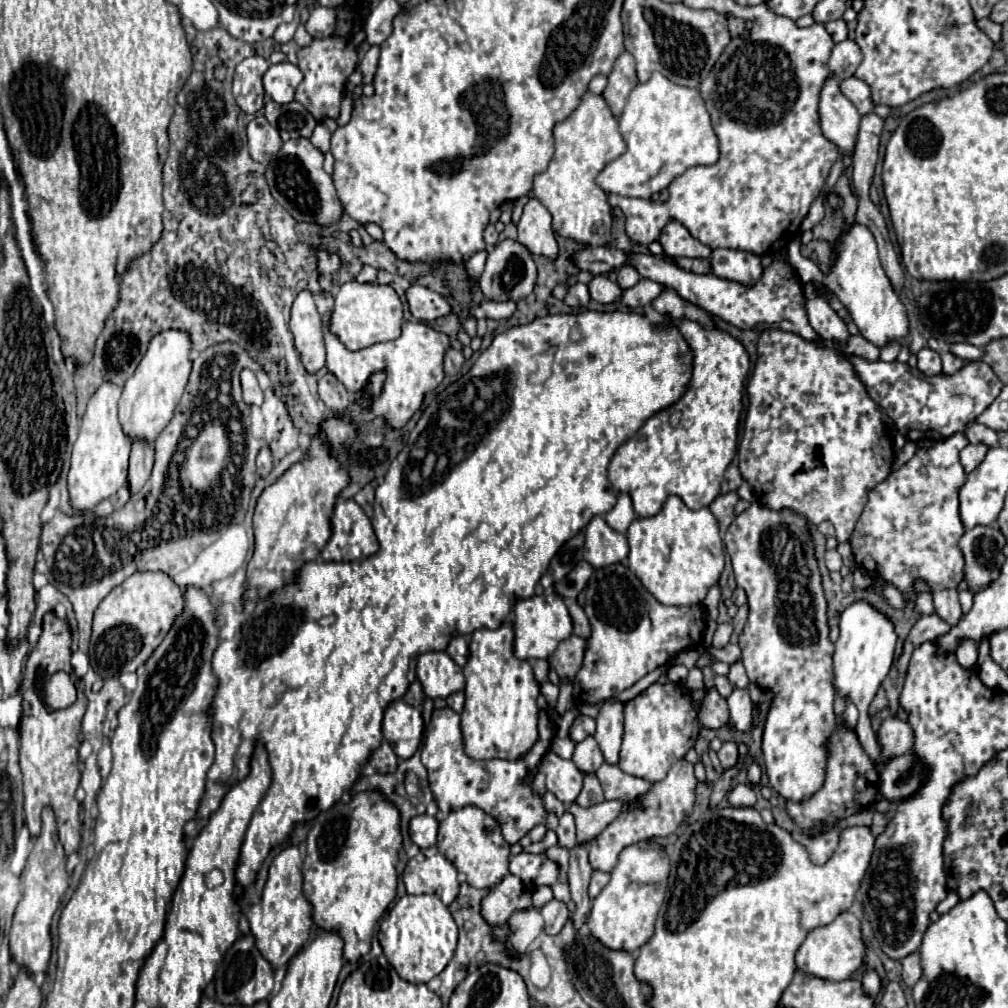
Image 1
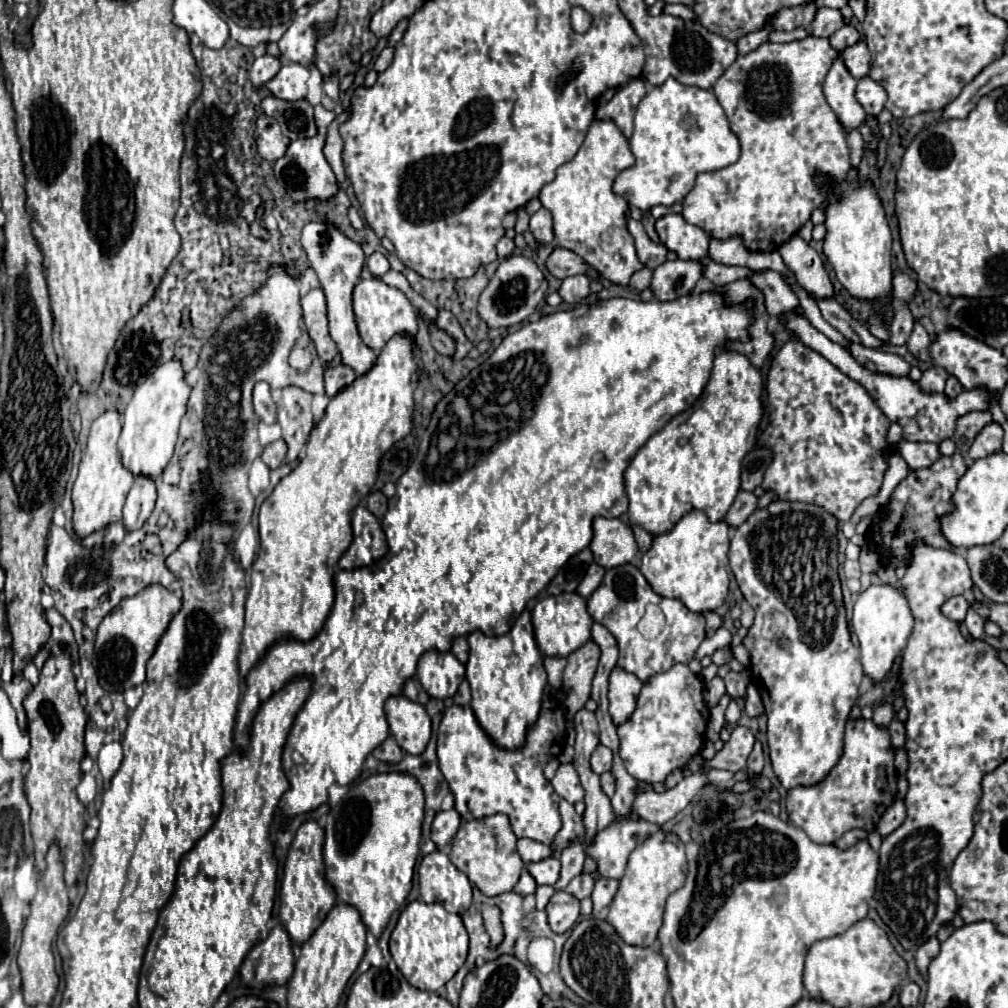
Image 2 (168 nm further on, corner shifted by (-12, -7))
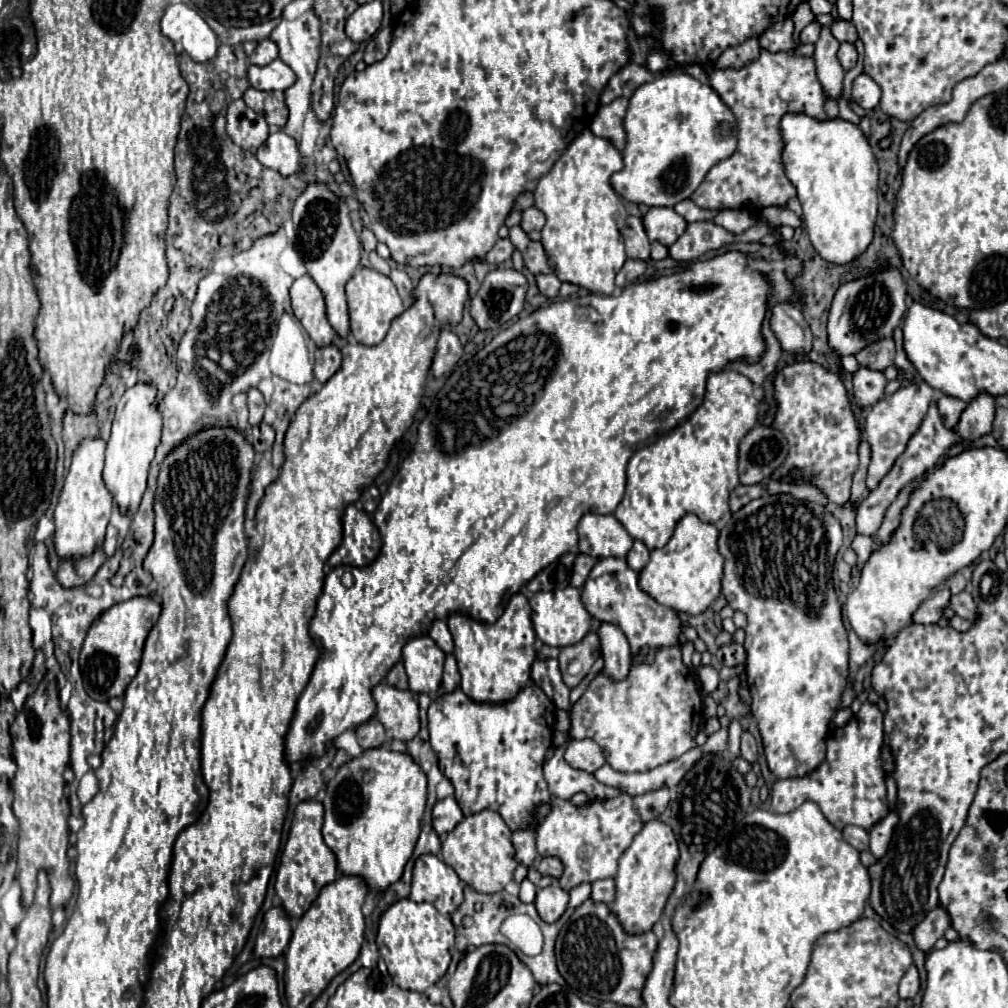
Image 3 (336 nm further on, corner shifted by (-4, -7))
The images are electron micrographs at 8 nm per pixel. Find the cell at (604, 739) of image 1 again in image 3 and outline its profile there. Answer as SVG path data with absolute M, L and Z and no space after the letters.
M600 622L598 636L602 640L602 656L604 656L604 672L610 678L626 678L630 670L630 644L624 636L624 632L610 622Z

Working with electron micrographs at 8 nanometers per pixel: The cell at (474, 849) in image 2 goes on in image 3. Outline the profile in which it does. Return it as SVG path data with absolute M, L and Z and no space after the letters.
M482 810L478 814L466 816L452 832L444 836L442 858L448 866L456 870L462 882L472 886L482 894L500 892L514 876L518 866L514 858L514 846L510 840L510 828L494 810Z

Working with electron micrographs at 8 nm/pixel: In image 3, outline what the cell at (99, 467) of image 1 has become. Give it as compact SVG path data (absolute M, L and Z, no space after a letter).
M100 438L84 440L74 452L70 470L66 474L60 500L54 510L54 548L62 560L80 560L90 556L96 546L104 540L108 518L112 512L112 496L108 494L102 468L104 468L104 448L106 442Z

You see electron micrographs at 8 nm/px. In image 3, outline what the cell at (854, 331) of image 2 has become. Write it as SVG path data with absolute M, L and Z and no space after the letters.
M884 338L884 342L862 350L860 354L856 354L856 360L860 362L860 366L870 368L870 370L886 370L888 366L894 364L894 342L892 338Z

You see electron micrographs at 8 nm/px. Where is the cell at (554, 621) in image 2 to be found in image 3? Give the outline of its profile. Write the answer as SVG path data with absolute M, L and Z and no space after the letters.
M568 586L564 590L554 590L554 592L536 592L530 598L530 608L532 608L532 624L536 630L536 636L540 642L548 646L564 648L564 646L576 644L588 634L592 624L592 616L580 600L580 590L574 586Z

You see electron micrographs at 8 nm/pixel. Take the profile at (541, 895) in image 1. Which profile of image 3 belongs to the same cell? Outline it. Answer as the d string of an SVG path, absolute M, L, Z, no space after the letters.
M524 878L524 882L520 884L520 896L518 898L522 902L534 902L534 898L536 898L536 886L528 878Z

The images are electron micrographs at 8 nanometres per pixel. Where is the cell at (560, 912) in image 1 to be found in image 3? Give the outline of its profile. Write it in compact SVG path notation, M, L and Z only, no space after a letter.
M552 882L550 886L538 890L534 906L544 922L556 922L568 906L568 892L562 890L558 882Z

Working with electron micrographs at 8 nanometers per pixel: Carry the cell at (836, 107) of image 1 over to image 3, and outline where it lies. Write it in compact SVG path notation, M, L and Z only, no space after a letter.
M822 26L820 38L814 44L814 62L816 62L816 70L818 70L818 80L824 88L826 98L838 98L842 94L842 78L844 78L844 70L836 58L838 46L840 42L832 36L830 26Z

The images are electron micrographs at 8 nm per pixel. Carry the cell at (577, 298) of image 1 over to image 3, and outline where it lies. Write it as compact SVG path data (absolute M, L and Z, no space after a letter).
M536 274L536 284L538 284L540 294L544 294L548 298L556 298L562 282L554 274Z

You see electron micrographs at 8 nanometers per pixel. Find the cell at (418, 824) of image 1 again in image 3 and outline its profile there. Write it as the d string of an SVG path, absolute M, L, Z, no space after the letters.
M448 796L444 800L438 800L436 806L434 806L432 816L434 816L434 830L440 836L444 836L450 830L454 830L454 826L464 818L462 808L460 808L460 804L456 802L454 796Z

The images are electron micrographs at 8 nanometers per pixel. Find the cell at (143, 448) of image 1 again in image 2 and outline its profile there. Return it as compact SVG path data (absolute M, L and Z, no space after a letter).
M144 474L136 476L136 480L128 492L128 498L124 504L124 514L122 514L126 530L140 528L152 514L154 504L156 504L156 482Z

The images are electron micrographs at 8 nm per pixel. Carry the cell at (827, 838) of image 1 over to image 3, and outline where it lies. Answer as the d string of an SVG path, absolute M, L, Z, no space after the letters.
M846 826L842 830L842 834L844 834L844 840L852 848L856 848L858 852L866 852L870 848L870 844L868 844L868 832L864 828L860 828L860 826Z

